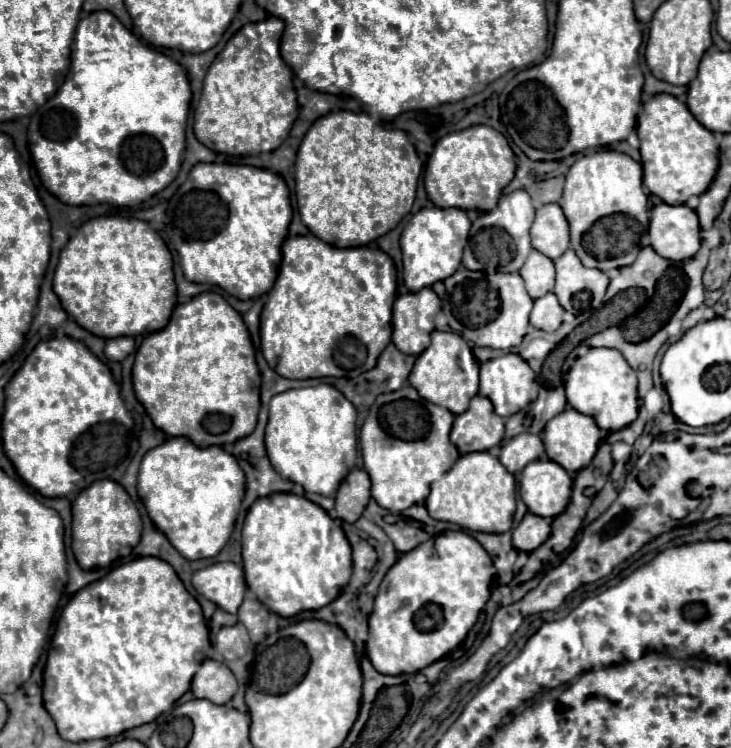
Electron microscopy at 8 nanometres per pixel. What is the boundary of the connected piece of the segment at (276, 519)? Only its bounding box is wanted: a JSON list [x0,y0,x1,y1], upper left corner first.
[241,494,351,618]

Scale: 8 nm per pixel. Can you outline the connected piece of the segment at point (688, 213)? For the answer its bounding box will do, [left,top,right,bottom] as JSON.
[649,204,701,262]

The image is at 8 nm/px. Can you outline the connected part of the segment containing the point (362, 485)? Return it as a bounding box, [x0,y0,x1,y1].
[335,470,369,524]

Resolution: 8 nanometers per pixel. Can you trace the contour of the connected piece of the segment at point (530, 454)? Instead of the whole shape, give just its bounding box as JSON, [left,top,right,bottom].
[501,434,545,474]

